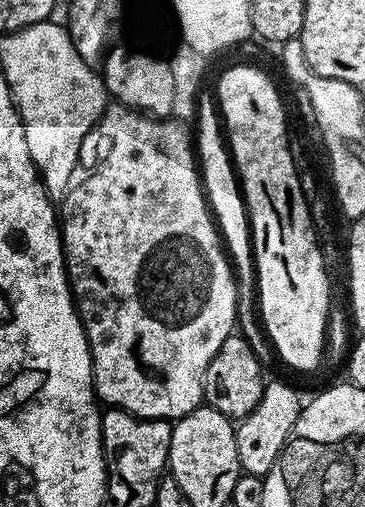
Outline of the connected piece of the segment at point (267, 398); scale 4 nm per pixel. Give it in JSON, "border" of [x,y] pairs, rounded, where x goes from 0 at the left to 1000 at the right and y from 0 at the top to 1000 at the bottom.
{"border":[[[737,750],[723,761],[723,777],[707,795],[707,803],[696,803],[696,811],[685,811],[671,822],[655,824],[647,838],[647,880],[652,882],[652,905],[658,907],[658,923],[666,931],[690,933],[701,941],[732,941],[740,927],[751,921],[751,913],[762,905],[762,897],[778,888],[778,876],[786,874],[800,858],[800,844],[811,838],[811,828],[822,824],[827,805],[827,789],[778,751]]]}

